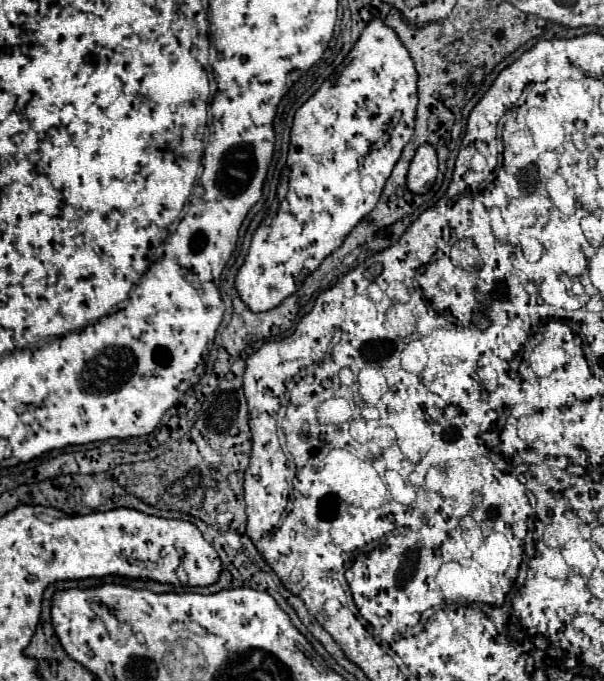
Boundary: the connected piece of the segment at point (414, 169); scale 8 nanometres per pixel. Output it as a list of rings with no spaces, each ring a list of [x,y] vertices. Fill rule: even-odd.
[[[421,145],[409,165],[407,187],[411,193],[423,195],[431,189],[437,177],[437,155],[431,145]]]

